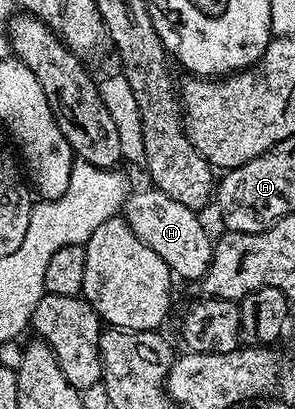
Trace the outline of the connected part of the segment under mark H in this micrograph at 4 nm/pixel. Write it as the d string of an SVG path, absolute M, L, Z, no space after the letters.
M153 189L147 191L136 190L126 196L124 204L124 218L127 225L132 229L132 233L140 239L140 241L148 245L148 249L152 249L152 253L156 253L156 257L160 257L160 261L164 261L164 265L168 265L171 272L175 276L178 275L182 279L201 280L205 275L208 265L212 261L212 253L214 252L214 243L212 235L202 228L199 212L188 209L188 205L180 205L180 201L172 201L172 197L168 197L168 193L160 193Z

